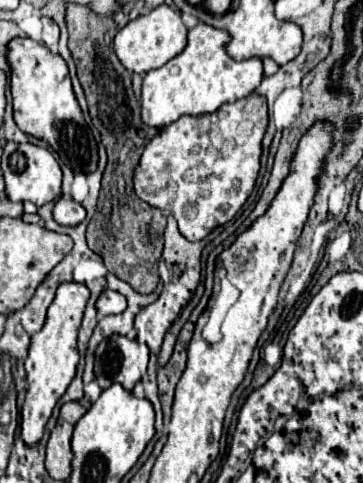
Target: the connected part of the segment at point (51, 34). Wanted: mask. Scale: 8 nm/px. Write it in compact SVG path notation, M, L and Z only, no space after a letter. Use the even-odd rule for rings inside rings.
M42 18L42 22L44 22L44 34L42 34L44 42L46 42L46 44L56 44L58 38L60 38L60 28L58 28L58 24L56 24L52 18Z

